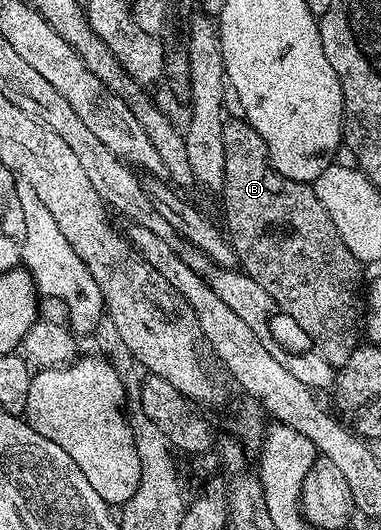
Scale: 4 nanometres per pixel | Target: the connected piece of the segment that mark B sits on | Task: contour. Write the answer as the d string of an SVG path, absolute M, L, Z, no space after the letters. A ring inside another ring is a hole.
M226 118L222 125L224 164L226 165L223 195L225 195L225 223L229 226L229 229L227 228L227 238L232 243L233 248L237 250L237 261L240 270L244 271L246 275L250 275L255 281L259 281L259 285L263 285L263 289L267 289L267 293L271 293L271 297L276 301L278 308L282 312L286 311L297 322L298 329L313 342L310 344L329 364L335 369L343 368L347 365L347 357L351 357L353 350L359 346L359 295L356 295L353 291L359 290L358 292L360 292L362 290L361 271L363 271L363 265L353 256L351 249L347 249L347 245L343 245L343 237L339 237L331 217L327 217L327 209L323 209L319 197L315 197L312 186L299 181L291 181L287 177L280 175L275 169L271 169L267 145L263 141L263 137L259 137L259 133L255 133L253 126L245 122L244 118L236 118Z

